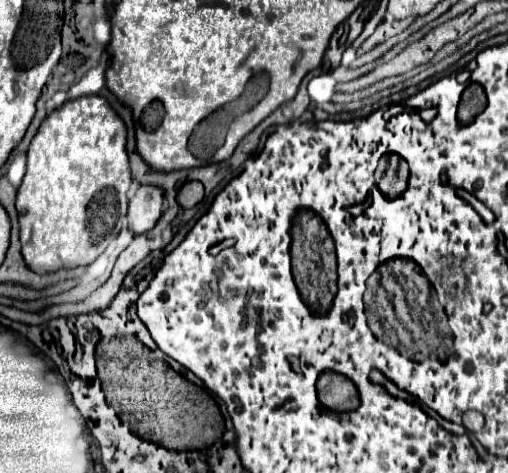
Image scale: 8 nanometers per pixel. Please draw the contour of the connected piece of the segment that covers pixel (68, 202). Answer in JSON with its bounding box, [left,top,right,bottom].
[17,96,131,274]

